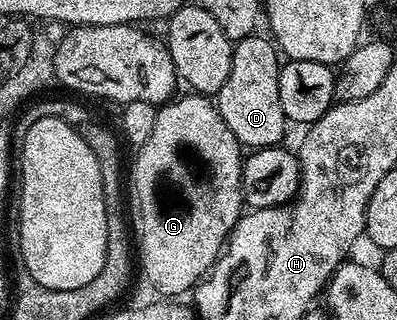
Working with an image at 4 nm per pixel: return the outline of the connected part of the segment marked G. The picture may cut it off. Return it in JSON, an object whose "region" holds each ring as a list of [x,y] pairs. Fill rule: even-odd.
{"region":[[[188,95],[189,97],[174,96],[165,102],[157,110],[157,118],[155,119],[155,128],[152,129],[151,135],[147,138],[147,143],[143,143],[136,150],[137,158],[133,161],[133,170],[128,170],[127,181],[133,184],[133,197],[137,201],[141,201],[137,213],[141,218],[137,221],[137,229],[141,232],[141,242],[136,242],[135,249],[139,254],[139,273],[149,280],[149,285],[153,289],[158,289],[158,294],[164,295],[166,298],[173,299],[177,293],[188,294],[190,290],[196,286],[197,282],[208,273],[209,268],[215,264],[221,251],[225,247],[225,242],[229,240],[229,233],[237,226],[237,220],[240,219],[243,212],[243,202],[241,200],[241,163],[243,160],[243,146],[235,139],[235,135],[231,135],[231,127],[227,127],[227,123],[223,123],[223,119],[219,115],[216,104],[208,96],[205,95]]]}

